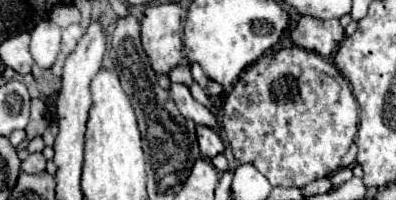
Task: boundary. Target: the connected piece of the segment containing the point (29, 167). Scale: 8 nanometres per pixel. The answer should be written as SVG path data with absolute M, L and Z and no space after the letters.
M33 153L25 161L21 161L21 171L23 173L39 173L43 169L45 169L45 157L41 153Z

